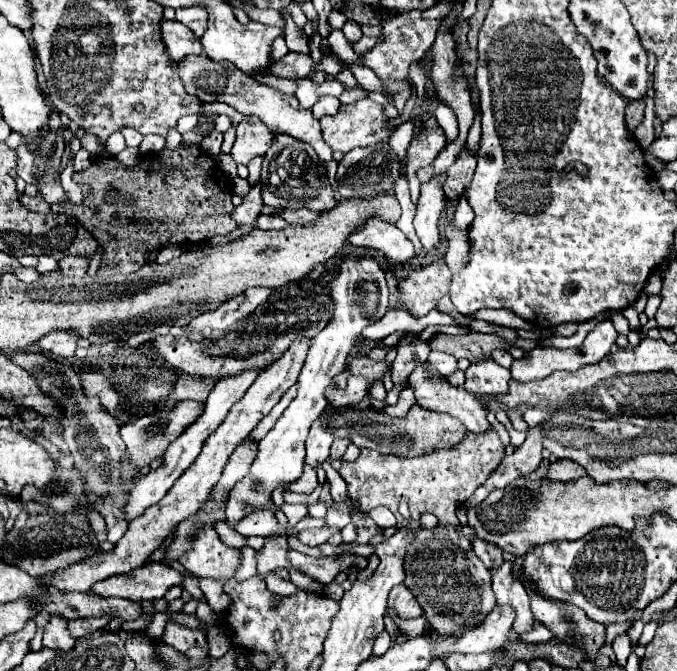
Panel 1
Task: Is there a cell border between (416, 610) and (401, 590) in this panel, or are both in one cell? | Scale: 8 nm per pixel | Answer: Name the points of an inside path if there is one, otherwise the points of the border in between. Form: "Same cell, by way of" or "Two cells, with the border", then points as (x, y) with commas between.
Same cell, by way of (412, 610)

